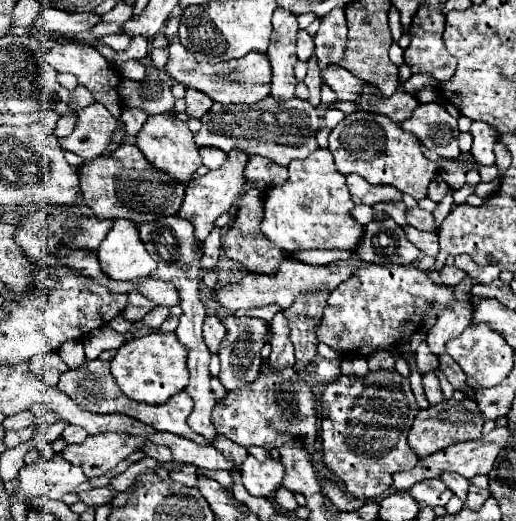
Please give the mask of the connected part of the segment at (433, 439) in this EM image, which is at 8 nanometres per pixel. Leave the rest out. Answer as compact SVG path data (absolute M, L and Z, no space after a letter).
M468 397L464 401L448 399L448 401L442 401L438 405L418 411L416 421L408 433L408 445L412 447L412 451L418 457L426 457L426 455L432 455L440 449L454 445L454 443L478 439L478 437L482 437L480 431L482 431L482 421L480 421L480 411L478 411L476 401L472 401Z

